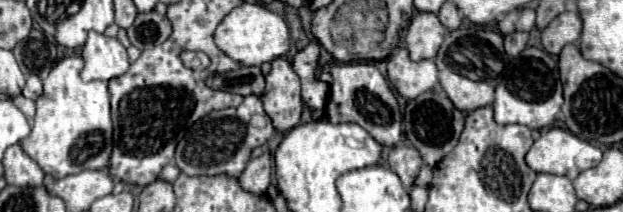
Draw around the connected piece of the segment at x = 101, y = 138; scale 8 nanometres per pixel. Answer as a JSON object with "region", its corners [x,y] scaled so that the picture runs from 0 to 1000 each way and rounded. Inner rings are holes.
{"region":[[[132,269],[100,278],[71,373],[71,439],[58,467],[58,542],[51,627],[32,665],[71,816],[96,844],[135,797],[167,797],[180,693],[180,571],[173,401],[164,382],[132,382]]]}

